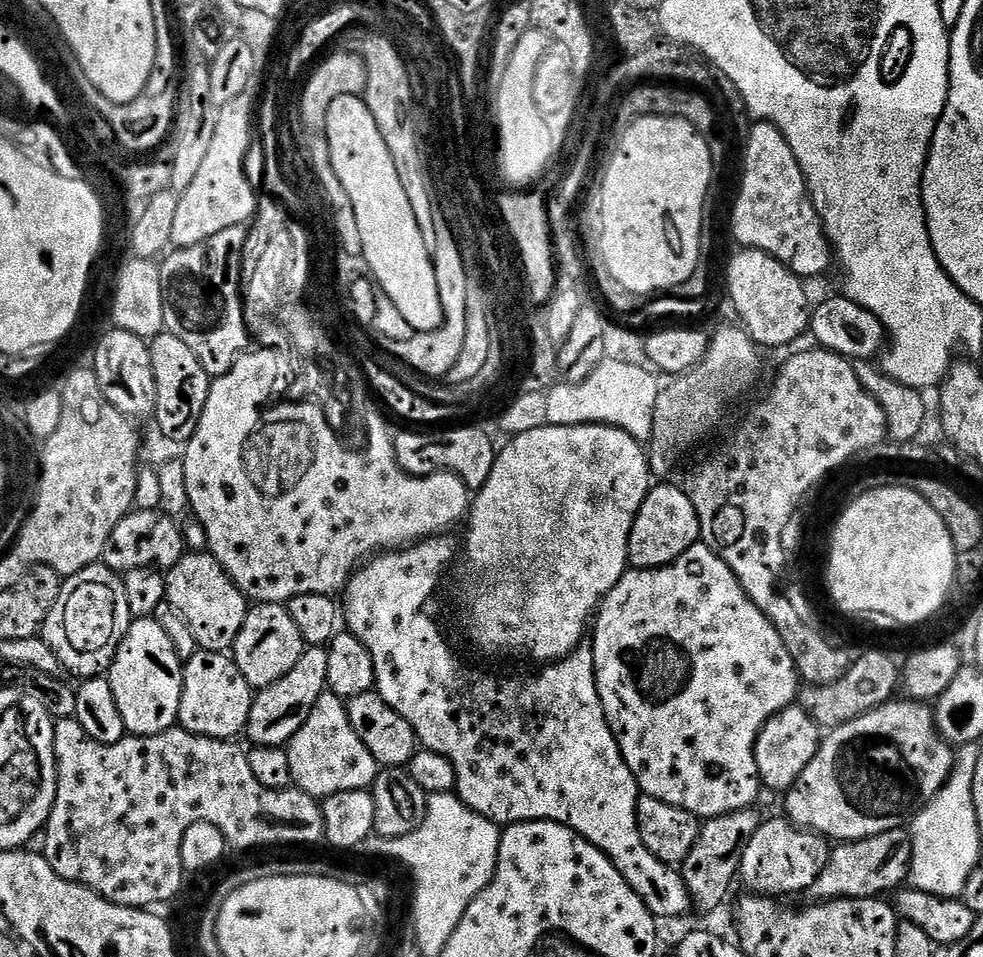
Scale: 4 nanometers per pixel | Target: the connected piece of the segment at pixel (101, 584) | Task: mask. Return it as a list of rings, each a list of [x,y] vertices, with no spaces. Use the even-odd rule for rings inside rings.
[[[97,562],[82,569],[78,574],[67,577],[61,583],[58,602],[54,602],[54,610],[50,610],[50,618],[46,618],[43,640],[48,643],[50,650],[58,654],[58,662],[62,662],[65,673],[80,676],[79,678],[96,678],[107,673],[112,666],[112,660],[124,641],[134,617],[130,614],[130,605],[126,602],[124,581],[117,573],[110,571],[103,562]]]

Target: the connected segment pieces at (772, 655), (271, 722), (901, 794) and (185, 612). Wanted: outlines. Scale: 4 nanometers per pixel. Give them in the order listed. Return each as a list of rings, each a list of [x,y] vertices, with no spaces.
[[[697,542],[673,564],[625,572],[624,577],[601,600],[594,616],[594,631],[591,636],[600,705],[606,714],[606,722],[622,750],[622,758],[634,774],[637,789],[643,795],[658,798],[670,806],[678,806],[697,818],[711,818],[753,807],[760,792],[762,793],[756,761],[756,739],[766,726],[766,722],[770,722],[770,718],[777,716],[783,708],[793,707],[802,681],[796,673],[794,658],[790,658],[790,650],[786,650],[786,642],[782,642],[778,630],[766,618],[766,614],[762,614],[762,610],[754,606],[754,602],[748,597],[730,566],[726,566],[726,562],[722,562],[722,558],[718,558],[718,554],[710,551],[703,542]]]
[[[305,647],[302,658],[298,658],[298,666],[294,666],[290,674],[285,674],[283,678],[278,678],[278,682],[259,689],[253,695],[246,736],[253,740],[251,743],[255,747],[284,748],[292,741],[294,734],[302,730],[302,722],[306,722],[306,718],[310,718],[310,710],[314,710],[314,702],[318,702],[328,687],[327,657],[327,647]]]
[[[893,698],[888,703],[878,706],[874,710],[870,710],[866,714],[862,714],[858,718],[854,718],[850,722],[846,722],[846,726],[838,726],[831,729],[823,737],[820,748],[814,754],[814,758],[810,762],[810,766],[806,766],[804,775],[798,778],[798,782],[794,782],[794,786],[788,789],[783,797],[784,808],[787,819],[798,825],[800,828],[807,828],[814,832],[819,832],[821,836],[832,842],[847,842],[850,840],[865,840],[874,834],[882,834],[889,832],[895,828],[904,828],[915,817],[917,812],[922,811],[935,796],[944,788],[945,782],[950,778],[952,767],[956,765],[957,753],[954,751],[953,745],[949,744],[940,731],[936,729],[936,718],[933,709],[927,703],[916,699]]]
[[[189,551],[173,568],[167,569],[166,590],[168,591],[167,603],[172,604],[174,610],[178,610],[178,614],[182,614],[182,618],[190,626],[190,634],[194,634],[197,649],[222,653],[227,653],[231,649],[232,643],[238,638],[238,630],[242,630],[242,622],[246,622],[250,601],[244,591],[228,577],[215,556],[207,551]]]

